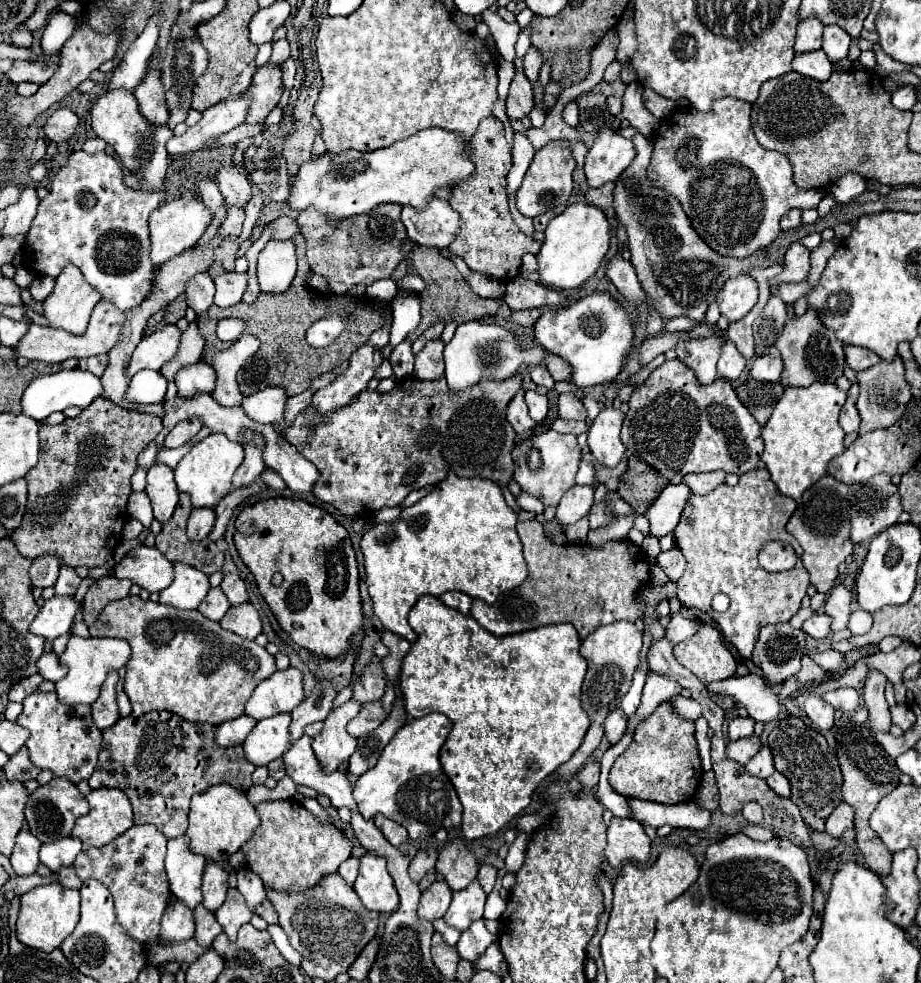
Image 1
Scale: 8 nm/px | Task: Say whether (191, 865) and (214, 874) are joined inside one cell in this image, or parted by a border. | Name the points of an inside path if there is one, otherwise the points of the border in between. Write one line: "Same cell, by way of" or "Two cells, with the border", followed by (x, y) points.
Two cells, with the border (202, 904), (201, 886), (206, 861)

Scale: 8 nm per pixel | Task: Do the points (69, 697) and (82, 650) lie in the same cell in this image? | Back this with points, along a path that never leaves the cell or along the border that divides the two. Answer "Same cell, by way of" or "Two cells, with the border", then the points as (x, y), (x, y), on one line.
Same cell, by way of (82, 674)

